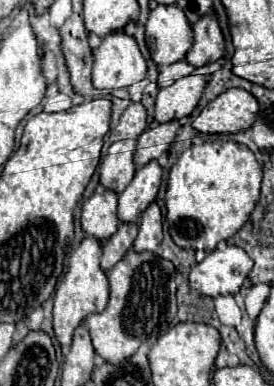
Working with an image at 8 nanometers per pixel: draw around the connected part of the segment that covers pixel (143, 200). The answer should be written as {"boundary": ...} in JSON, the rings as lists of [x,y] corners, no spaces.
{"boundary":[[[151,160],[149,164],[137,168],[131,184],[119,194],[119,208],[117,216],[121,222],[139,222],[139,216],[143,210],[155,200],[159,184],[161,184],[163,170],[157,160]]]}

